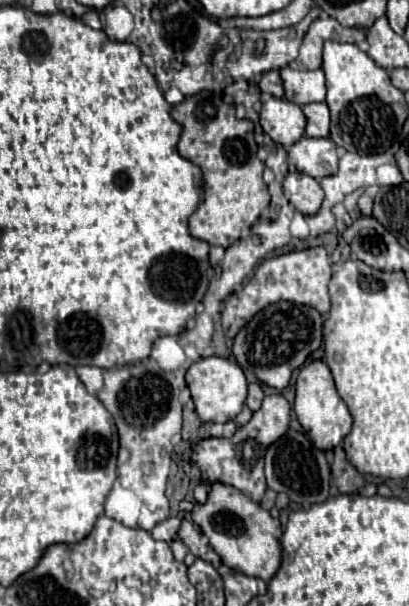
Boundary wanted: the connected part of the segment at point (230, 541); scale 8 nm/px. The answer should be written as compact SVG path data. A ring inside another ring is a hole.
M221 481L211 483L207 501L197 503L191 515L193 521L201 527L201 533L209 539L213 551L227 567L249 577L259 577L263 581L269 581L277 573L281 563L281 523L279 519L273 519L271 513L259 503L245 497L239 489Z

